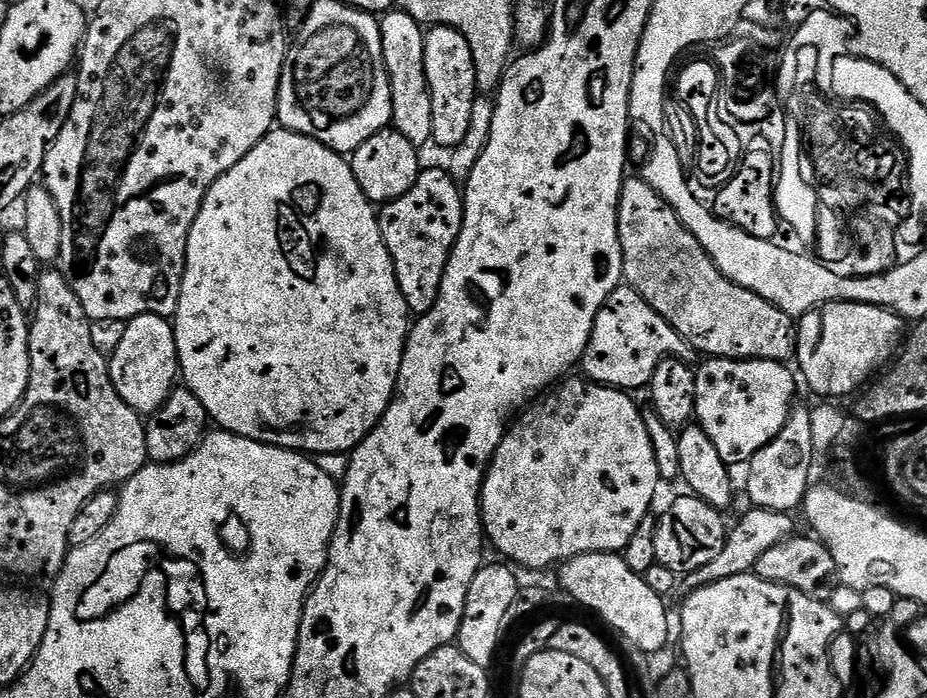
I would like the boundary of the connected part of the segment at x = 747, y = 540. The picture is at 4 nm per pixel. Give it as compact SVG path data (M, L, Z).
M758 507L750 508L750 511L739 520L738 524L731 527L722 553L718 554L714 561L707 563L706 566L689 572L683 577L680 584L681 593L688 595L716 581L724 581L726 578L753 571L759 558L762 558L767 550L777 545L778 542L788 540L795 535L796 528L794 528L792 519L794 518L789 513L766 511Z

